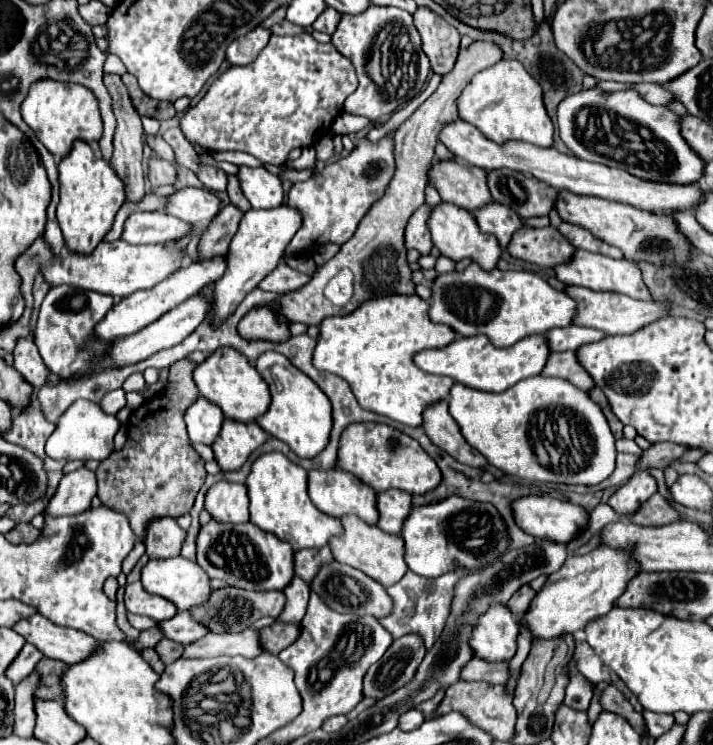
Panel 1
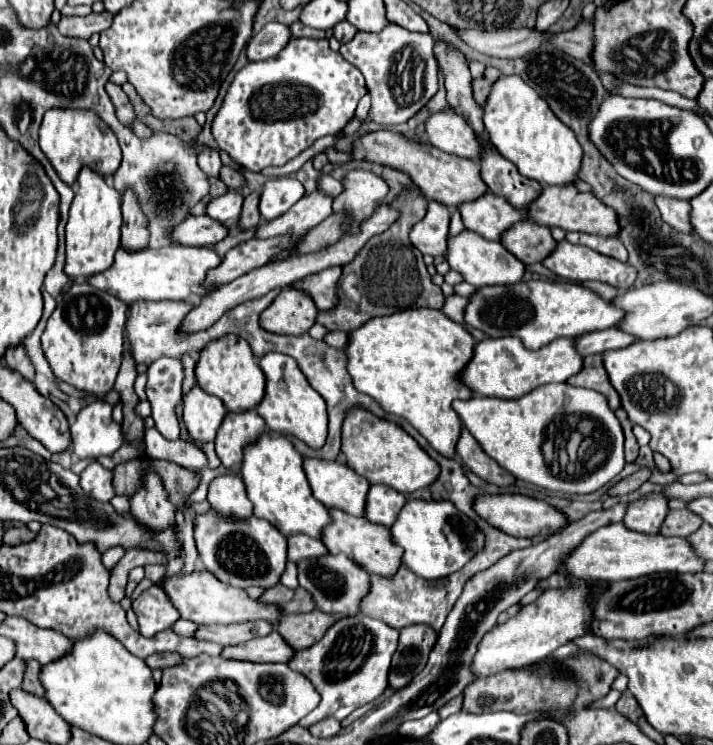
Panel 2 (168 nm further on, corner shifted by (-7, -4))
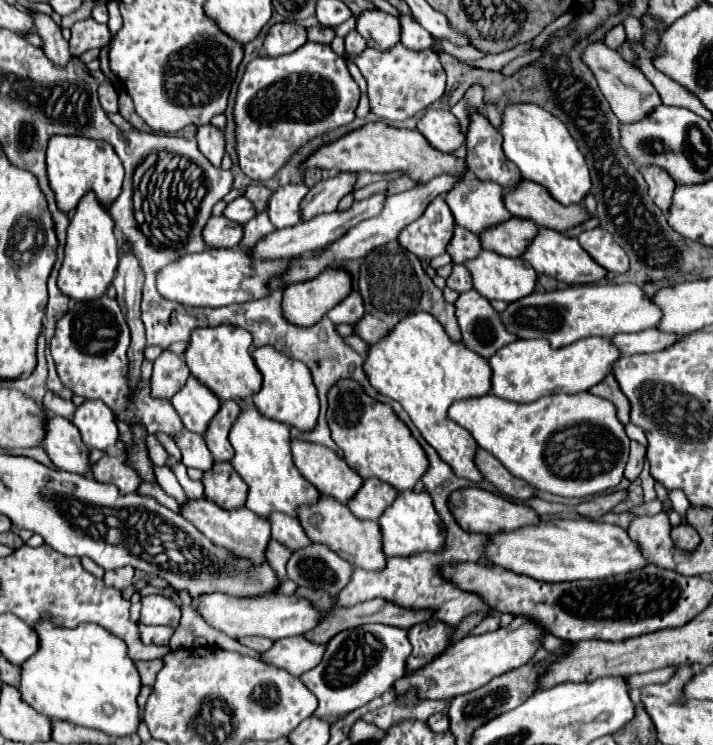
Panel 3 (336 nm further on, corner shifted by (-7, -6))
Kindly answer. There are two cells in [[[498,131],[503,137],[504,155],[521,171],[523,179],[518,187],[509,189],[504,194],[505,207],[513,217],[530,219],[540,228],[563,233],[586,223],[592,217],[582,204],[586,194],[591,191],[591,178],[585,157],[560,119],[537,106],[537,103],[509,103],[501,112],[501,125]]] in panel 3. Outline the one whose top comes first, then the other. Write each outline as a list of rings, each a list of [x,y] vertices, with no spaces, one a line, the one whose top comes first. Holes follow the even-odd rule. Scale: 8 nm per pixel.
[[[509,103],[501,112],[498,131],[503,137],[504,155],[521,171],[523,180],[544,186],[553,199],[562,205],[582,204],[586,194],[591,191],[589,170],[584,154],[581,154],[576,141],[560,119],[537,106],[537,103]]]
[[[523,180],[515,189],[509,189],[504,194],[505,207],[513,217],[530,219],[540,228],[553,229],[558,232],[565,232],[568,229],[578,227],[586,223],[592,217],[583,204],[565,206],[553,199],[548,190],[539,183]]]

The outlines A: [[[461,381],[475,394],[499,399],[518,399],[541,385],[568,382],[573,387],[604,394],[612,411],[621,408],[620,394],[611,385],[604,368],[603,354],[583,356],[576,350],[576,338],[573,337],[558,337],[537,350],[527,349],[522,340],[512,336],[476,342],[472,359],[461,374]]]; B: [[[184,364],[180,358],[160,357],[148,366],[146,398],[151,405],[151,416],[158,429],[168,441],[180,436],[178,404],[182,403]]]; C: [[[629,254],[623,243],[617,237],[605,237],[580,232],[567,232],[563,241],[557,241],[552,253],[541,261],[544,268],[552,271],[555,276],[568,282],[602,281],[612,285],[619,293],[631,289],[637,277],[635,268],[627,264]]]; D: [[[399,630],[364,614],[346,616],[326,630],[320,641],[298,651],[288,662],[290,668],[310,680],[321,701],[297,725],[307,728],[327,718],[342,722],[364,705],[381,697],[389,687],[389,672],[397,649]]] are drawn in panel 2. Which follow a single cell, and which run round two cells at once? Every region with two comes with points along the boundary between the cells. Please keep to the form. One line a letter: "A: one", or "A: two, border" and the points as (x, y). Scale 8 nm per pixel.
A: two, border (585, 356), (583, 358), (582, 370), (573, 375), (568, 381)
B: one
C: two, border (565, 240), (589, 246), (602, 254), (626, 262)
D: one

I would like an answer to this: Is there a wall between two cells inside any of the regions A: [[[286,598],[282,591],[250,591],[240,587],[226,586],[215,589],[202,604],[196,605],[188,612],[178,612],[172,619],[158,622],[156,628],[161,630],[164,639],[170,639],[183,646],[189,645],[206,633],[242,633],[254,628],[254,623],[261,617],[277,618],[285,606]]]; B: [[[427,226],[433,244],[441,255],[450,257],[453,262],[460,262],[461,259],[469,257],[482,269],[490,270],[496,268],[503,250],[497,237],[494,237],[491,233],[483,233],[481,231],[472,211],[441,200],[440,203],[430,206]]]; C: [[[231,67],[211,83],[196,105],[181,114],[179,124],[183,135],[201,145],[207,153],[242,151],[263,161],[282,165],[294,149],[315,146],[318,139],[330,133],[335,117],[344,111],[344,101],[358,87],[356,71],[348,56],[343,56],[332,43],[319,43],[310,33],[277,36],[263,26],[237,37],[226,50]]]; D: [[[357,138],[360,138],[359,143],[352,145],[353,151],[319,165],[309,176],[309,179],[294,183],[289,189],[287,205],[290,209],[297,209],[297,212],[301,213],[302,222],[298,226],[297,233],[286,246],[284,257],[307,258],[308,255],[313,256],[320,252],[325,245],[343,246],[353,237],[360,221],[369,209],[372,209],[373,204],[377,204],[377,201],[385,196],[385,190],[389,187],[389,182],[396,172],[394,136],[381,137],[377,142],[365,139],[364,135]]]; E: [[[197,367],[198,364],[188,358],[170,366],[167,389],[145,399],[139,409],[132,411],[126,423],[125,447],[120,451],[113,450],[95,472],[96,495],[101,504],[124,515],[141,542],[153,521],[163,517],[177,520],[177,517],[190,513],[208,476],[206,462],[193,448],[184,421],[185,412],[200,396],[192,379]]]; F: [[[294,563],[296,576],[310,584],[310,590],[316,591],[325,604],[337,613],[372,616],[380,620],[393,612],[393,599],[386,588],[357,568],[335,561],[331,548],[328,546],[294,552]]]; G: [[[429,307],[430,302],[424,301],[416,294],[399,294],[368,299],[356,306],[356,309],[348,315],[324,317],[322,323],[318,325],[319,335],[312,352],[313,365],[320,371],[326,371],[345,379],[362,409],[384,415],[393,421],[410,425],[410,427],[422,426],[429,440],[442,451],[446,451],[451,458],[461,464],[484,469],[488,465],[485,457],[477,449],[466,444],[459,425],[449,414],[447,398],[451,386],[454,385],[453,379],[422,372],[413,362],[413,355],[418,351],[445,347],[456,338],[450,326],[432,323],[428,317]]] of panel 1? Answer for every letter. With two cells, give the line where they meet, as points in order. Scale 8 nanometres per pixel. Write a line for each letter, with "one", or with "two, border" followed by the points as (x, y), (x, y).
A: two, border (188, 611), (189, 615), (200, 622), (208, 631)
B: one
C: two, border (271, 34), (266, 45), (253, 60), (247, 64), (231, 66)
D: one
E: one
F: two, border (334, 561), (325, 564), (315, 574), (310, 583)
G: two, border (446, 399), (431, 402), (422, 411), (422, 425)

